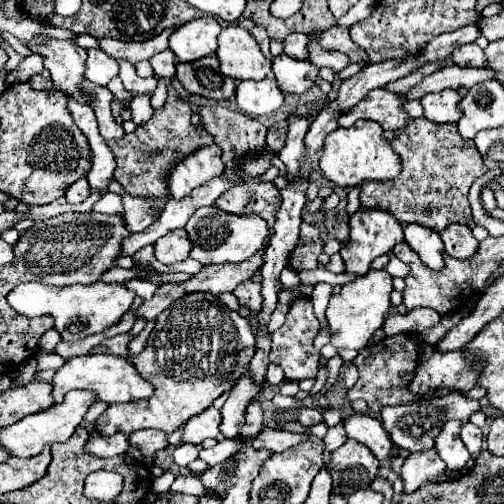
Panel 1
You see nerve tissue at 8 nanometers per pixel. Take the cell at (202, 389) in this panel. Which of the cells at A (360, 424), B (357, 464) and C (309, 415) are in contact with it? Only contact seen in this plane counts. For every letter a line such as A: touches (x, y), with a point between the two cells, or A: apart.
A: apart
B: apart
C: apart

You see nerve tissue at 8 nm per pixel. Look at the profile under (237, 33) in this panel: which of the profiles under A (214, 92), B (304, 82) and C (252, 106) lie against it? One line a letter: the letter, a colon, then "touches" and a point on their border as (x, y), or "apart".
A: touches (222, 71)
B: touches (271, 66)
C: touches (254, 80)

